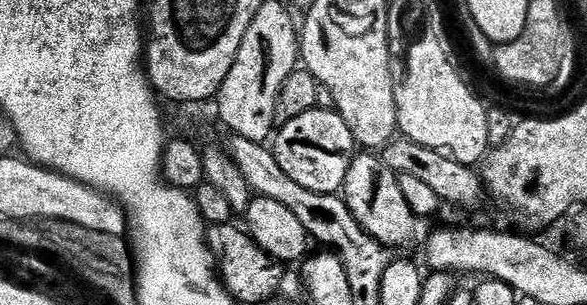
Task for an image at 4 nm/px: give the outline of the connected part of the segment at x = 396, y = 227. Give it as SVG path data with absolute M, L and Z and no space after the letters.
M370 151L359 152L348 167L346 182L342 184L340 193L356 223L360 223L360 227L364 227L364 231L368 231L372 239L385 245L387 250L406 249L417 239L420 219L404 200L398 174L390 170L381 156Z

